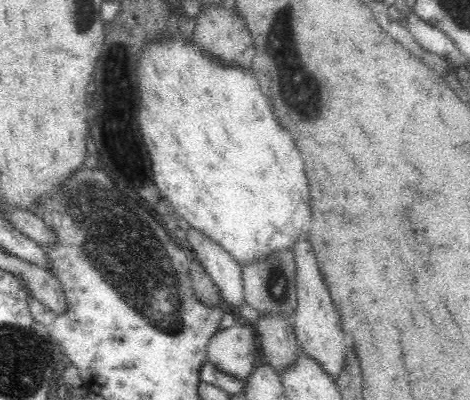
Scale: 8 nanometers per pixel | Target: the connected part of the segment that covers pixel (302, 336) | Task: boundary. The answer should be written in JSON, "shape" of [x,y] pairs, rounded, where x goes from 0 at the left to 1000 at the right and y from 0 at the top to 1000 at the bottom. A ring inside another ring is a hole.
{"shape":[[[655,588],[634,595],[619,625],[626,635],[632,718],[632,760],[621,793],[638,880],[668,898],[691,925],[691,933],[698,933],[704,950],[715,955],[723,933],[732,928],[732,903],[747,870],[743,845],[730,830],[719,765],[711,760],[694,718],[689,690],[674,660],[672,630],[664,620]]]}

